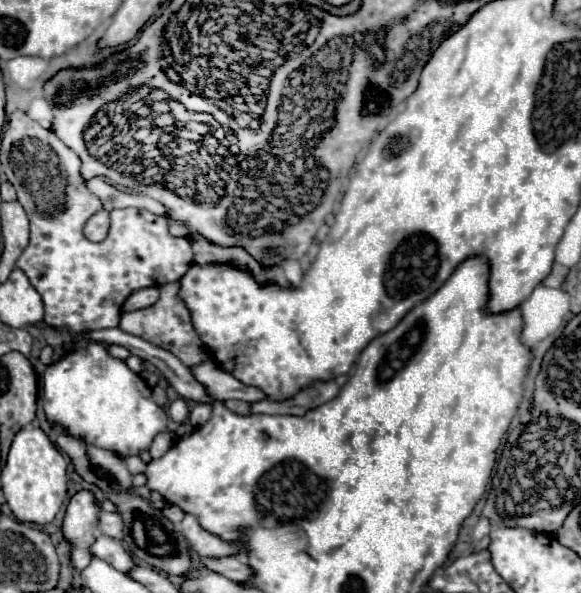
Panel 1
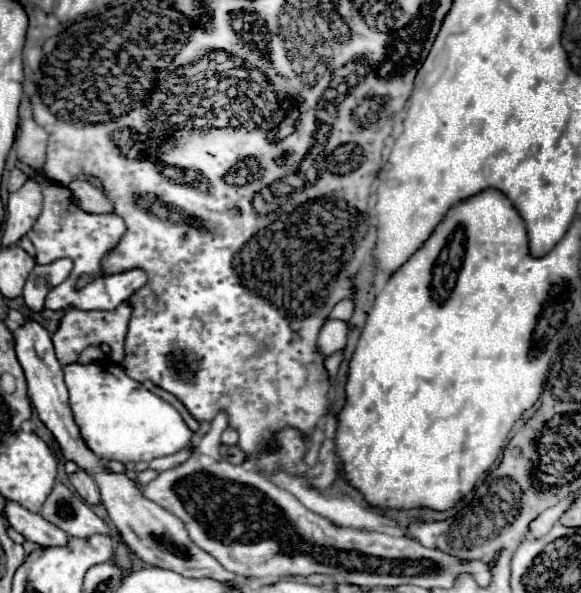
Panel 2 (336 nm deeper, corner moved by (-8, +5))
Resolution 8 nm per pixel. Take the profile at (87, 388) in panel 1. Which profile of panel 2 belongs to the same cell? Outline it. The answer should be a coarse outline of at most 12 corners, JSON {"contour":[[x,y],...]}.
{"contour":[[71,363],[73,419],[97,457],[149,463],[193,433],[117,363]]}

